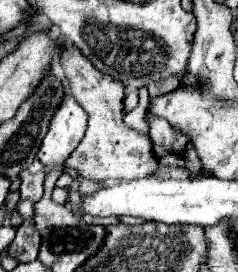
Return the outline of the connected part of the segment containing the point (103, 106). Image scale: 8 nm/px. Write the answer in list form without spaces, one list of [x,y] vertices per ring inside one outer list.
[[[63,44],[59,52],[59,60],[69,80],[73,98],[79,102],[79,106],[87,112],[88,116],[85,136],[75,152],[69,156],[65,166],[75,168],[81,176],[91,180],[135,180],[135,178],[153,176],[159,170],[159,162],[151,152],[153,150],[151,138],[143,136],[141,132],[129,128],[123,122],[125,116],[123,82],[97,70],[95,64],[87,60],[87,56],[83,56],[79,48],[69,48],[67,44]]]

